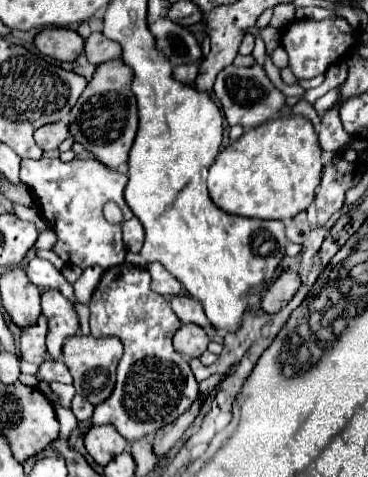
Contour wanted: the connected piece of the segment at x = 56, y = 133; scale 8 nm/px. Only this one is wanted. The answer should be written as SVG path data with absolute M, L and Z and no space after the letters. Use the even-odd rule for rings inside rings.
M58 121L58 123L50 123L50 125L40 127L34 133L34 139L44 151L48 151L48 149L58 149L58 145L66 139L66 135L68 135L68 125Z

